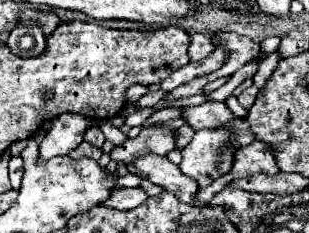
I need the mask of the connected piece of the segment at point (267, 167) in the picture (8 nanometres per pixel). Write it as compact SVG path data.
M255 141L249 147L243 147L241 151L235 153L235 169L231 169L229 175L223 175L221 179L217 179L213 185L201 189L199 193L199 201L211 201L211 197L215 193L219 193L227 183L233 183L235 179L243 179L255 173L267 173L267 175L275 175L279 173L279 167L275 163L275 155L273 155L273 147L269 147L263 141Z

